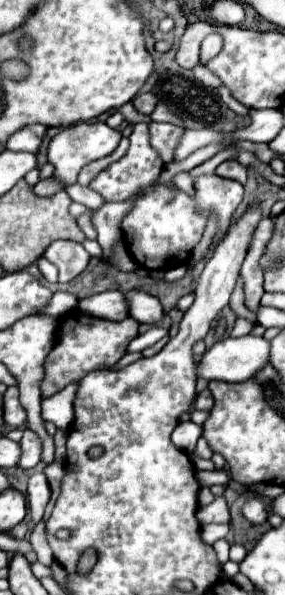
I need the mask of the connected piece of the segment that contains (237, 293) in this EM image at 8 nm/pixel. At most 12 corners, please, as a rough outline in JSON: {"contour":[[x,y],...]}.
{"contour":[[238,277],[232,291],[232,309],[238,317],[256,321],[256,315],[244,305],[244,283]]}

